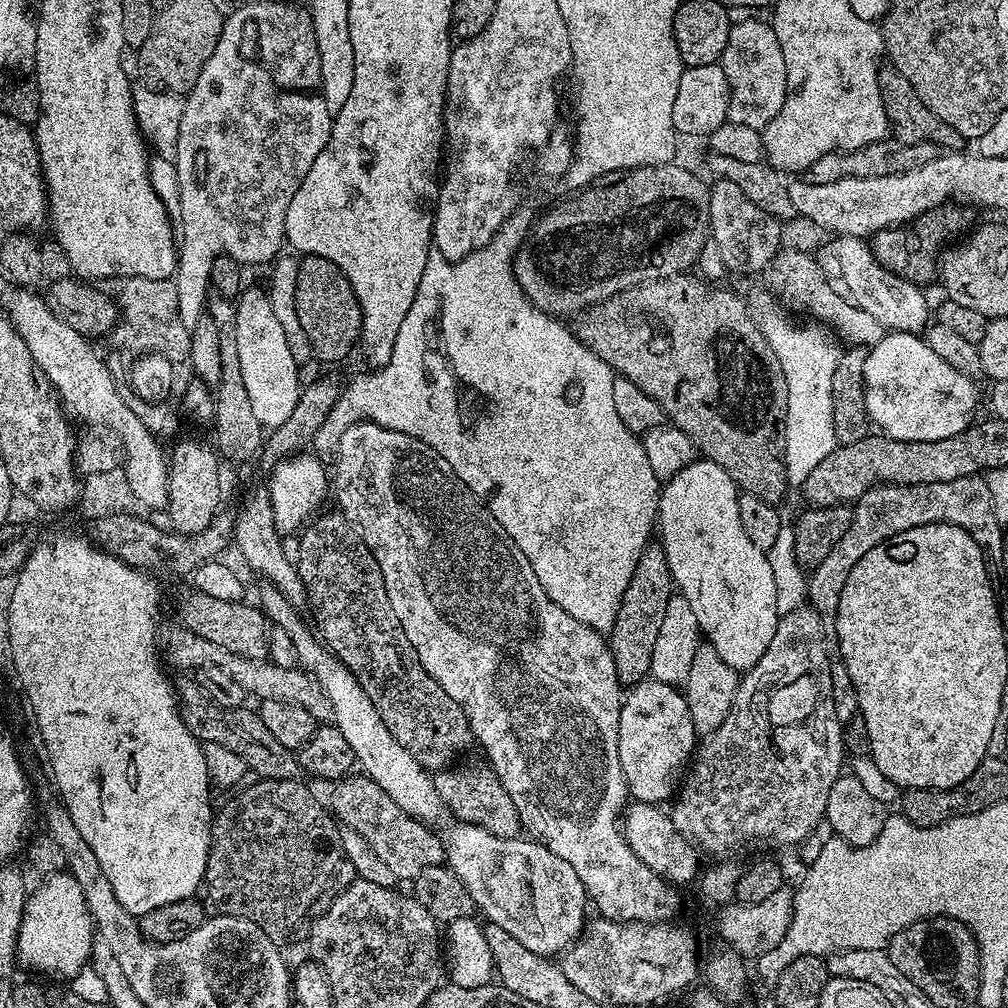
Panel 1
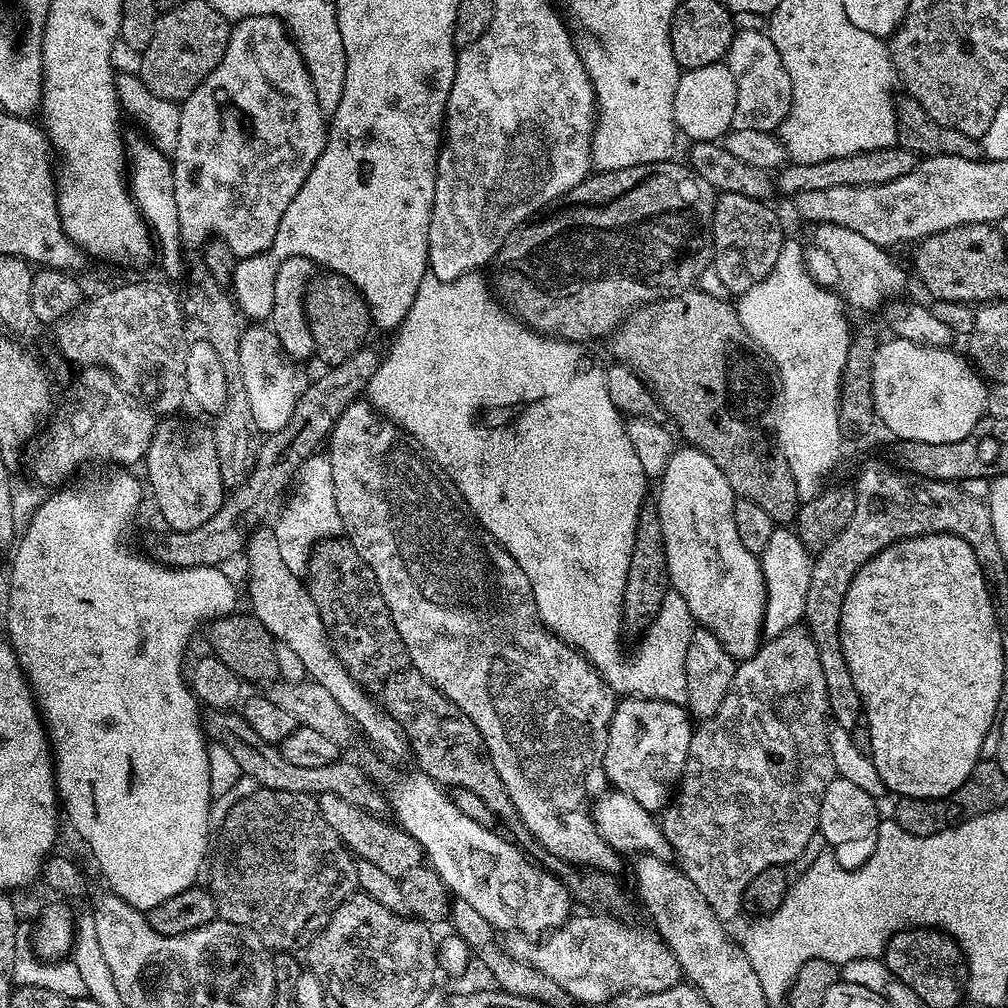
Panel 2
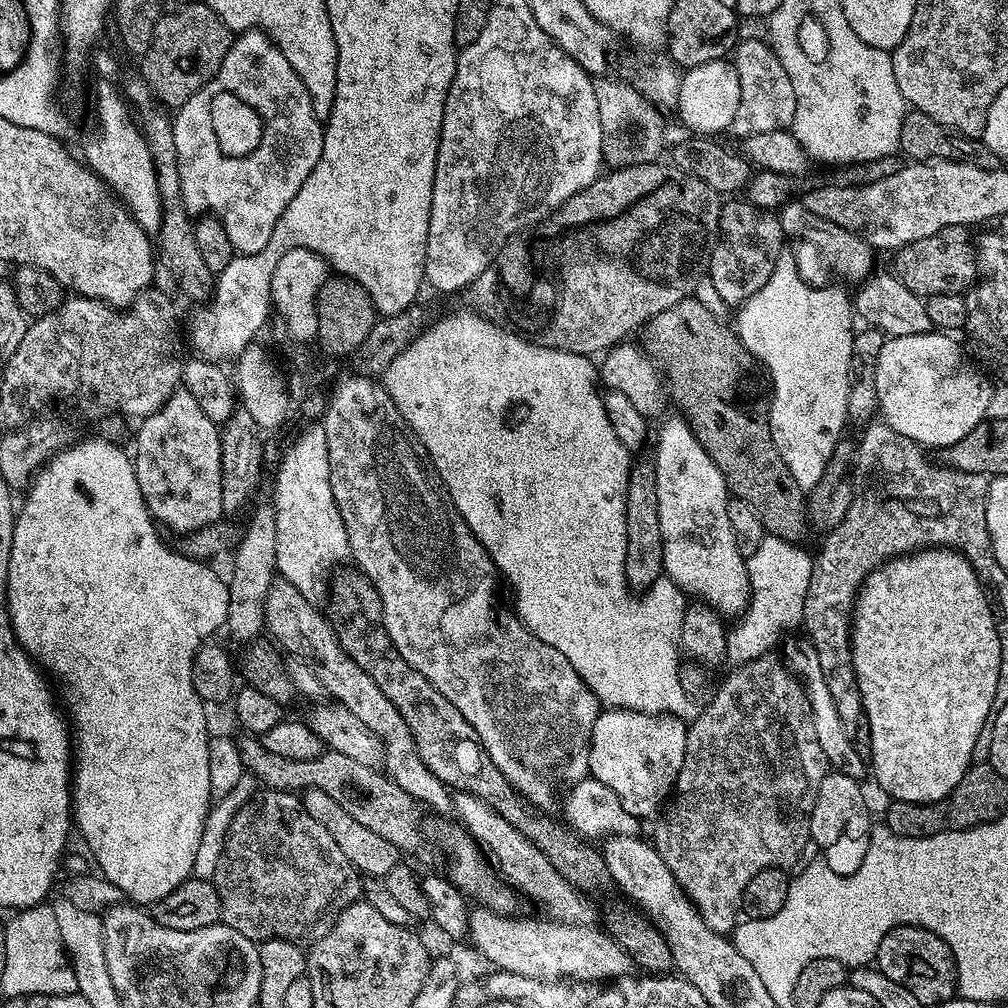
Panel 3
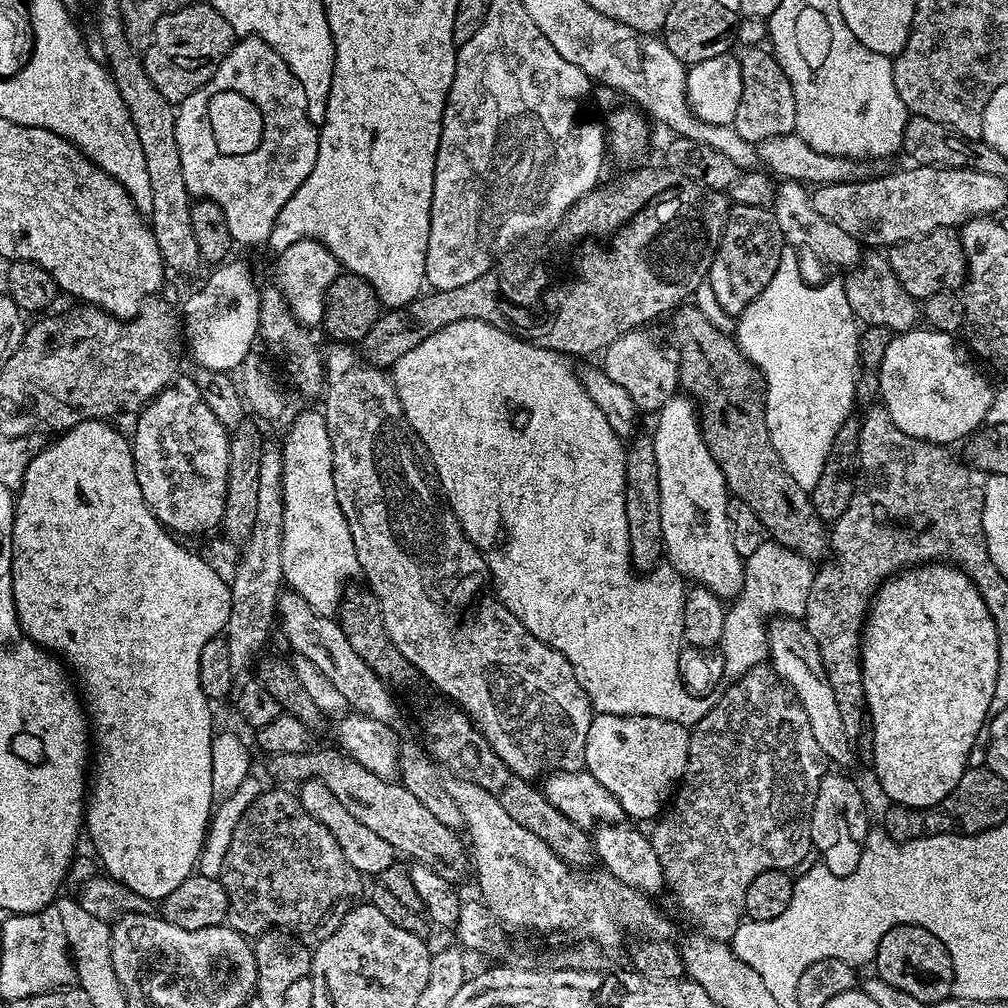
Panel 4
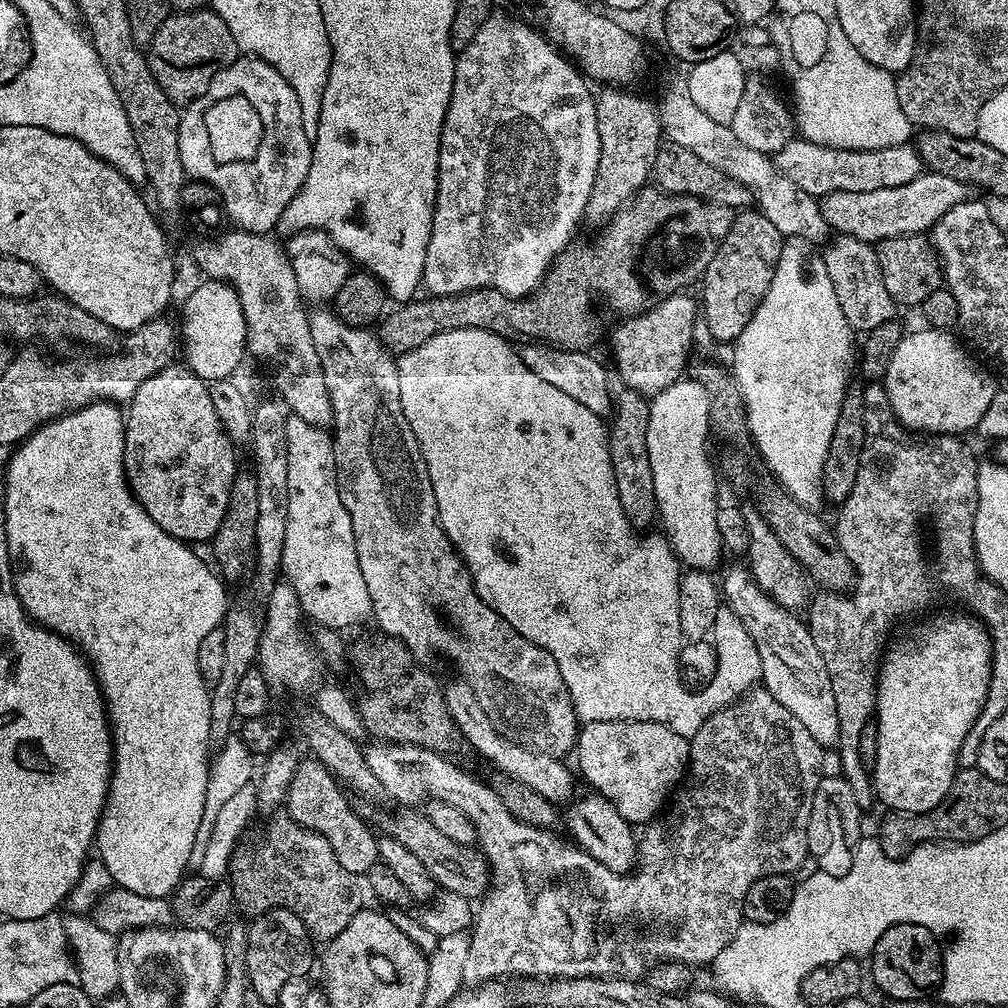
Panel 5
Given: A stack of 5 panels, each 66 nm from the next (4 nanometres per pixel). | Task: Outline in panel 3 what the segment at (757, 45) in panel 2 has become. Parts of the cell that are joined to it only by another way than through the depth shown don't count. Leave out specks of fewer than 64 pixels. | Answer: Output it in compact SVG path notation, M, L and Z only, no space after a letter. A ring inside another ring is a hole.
M741 39L734 49L734 63L738 70L738 86L742 86L742 98L734 113L730 132L737 138L766 134L766 130L791 129L794 118L794 86L790 86L790 78L786 70L782 70L782 62L778 62L771 43L761 40Z

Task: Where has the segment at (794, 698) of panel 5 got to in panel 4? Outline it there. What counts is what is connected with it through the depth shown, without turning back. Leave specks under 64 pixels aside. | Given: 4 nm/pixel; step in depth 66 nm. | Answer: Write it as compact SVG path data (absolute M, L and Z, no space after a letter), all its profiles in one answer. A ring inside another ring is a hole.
M799 619L774 620L767 625L770 667L791 688L796 695L796 701L806 710L806 718L810 718L810 730L814 730L814 738L818 746L822 746L825 761L832 763L833 760L840 767L837 769L848 770L844 768L857 763L854 744L846 734L846 726L842 726L842 714L838 714L838 702L834 702L834 690L830 690L830 682L822 666L818 642L814 642L810 630L806 630L806 626Z

